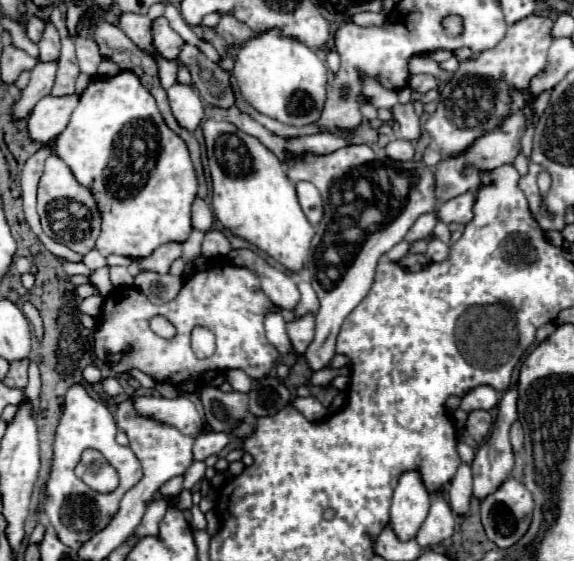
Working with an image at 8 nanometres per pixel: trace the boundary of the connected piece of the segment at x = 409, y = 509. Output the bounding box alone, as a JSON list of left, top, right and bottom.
[390,470,428,540]

